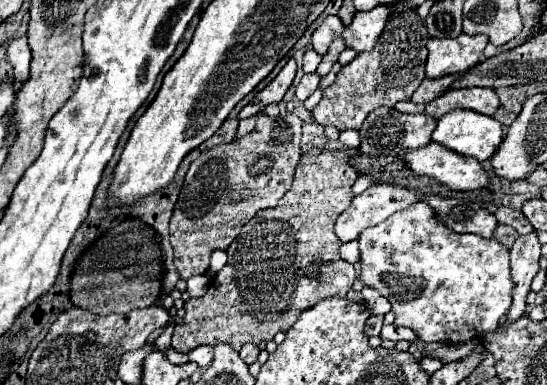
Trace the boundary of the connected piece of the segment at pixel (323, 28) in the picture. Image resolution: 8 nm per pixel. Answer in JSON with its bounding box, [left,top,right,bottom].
[312,16,344,54]

